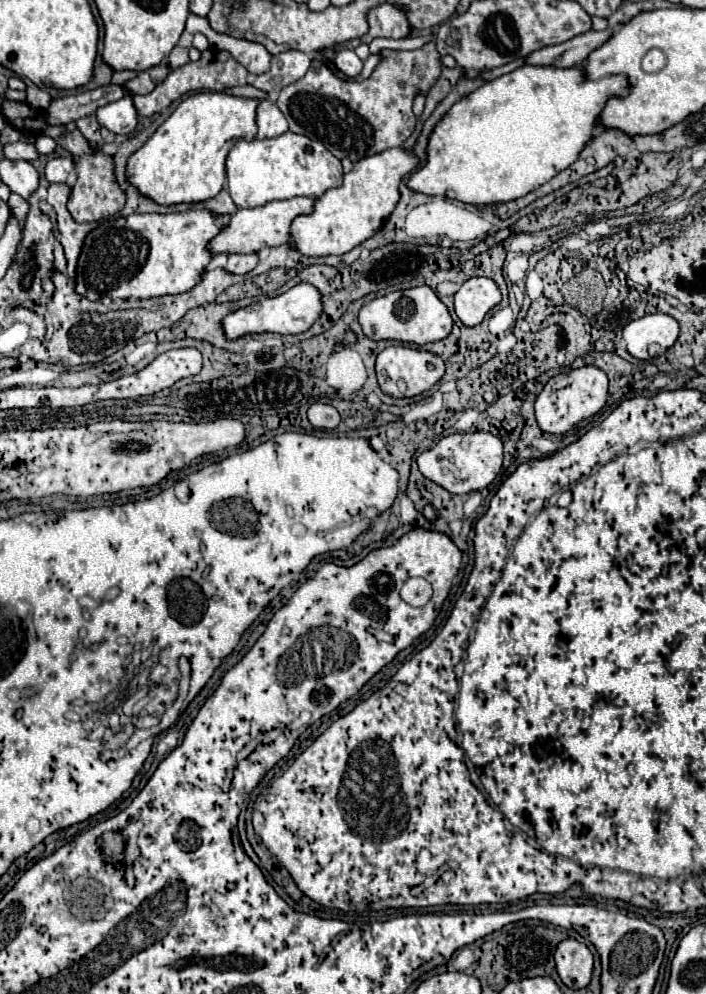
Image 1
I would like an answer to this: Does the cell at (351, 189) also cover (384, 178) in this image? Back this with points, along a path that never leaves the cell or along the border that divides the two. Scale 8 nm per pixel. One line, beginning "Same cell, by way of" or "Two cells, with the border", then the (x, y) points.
Same cell, by way of (367, 187)

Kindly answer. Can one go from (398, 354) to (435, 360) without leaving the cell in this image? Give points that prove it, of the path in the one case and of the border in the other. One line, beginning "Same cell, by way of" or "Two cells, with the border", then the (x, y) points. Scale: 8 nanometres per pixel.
Same cell, by way of (423, 357)

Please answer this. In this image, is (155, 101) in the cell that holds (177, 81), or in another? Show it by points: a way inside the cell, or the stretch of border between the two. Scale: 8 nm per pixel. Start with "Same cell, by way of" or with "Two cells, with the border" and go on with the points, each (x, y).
Same cell, by way of (163, 88)

